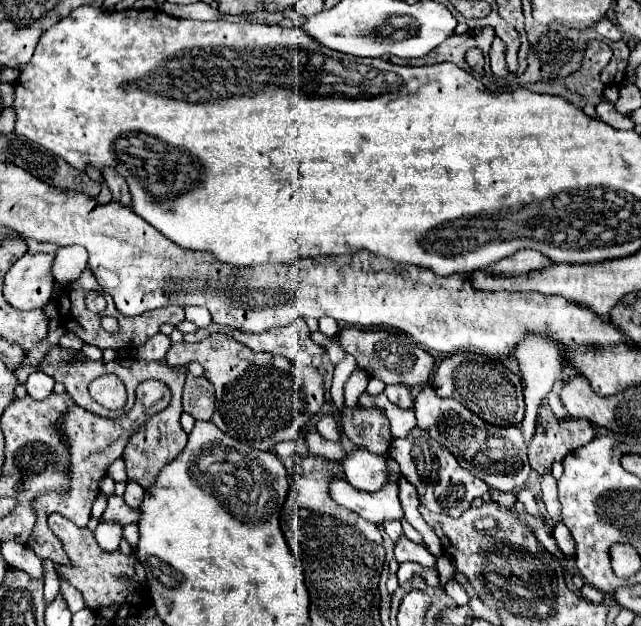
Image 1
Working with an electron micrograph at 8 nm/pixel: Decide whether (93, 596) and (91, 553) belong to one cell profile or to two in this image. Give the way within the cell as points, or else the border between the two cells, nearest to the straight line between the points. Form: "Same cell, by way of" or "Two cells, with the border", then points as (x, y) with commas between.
Same cell, by way of (91, 594)

